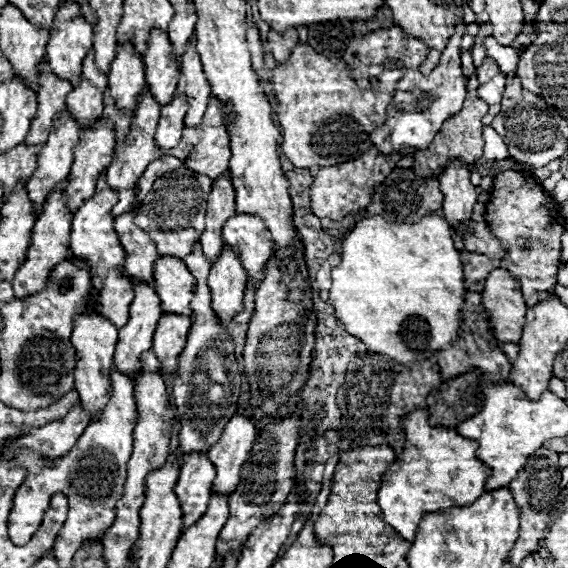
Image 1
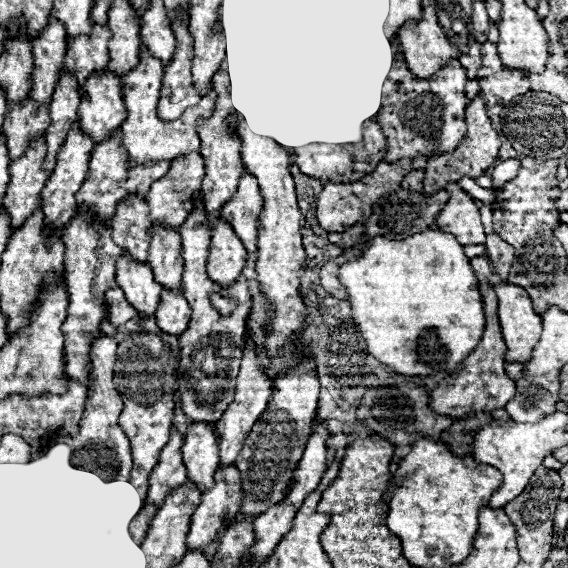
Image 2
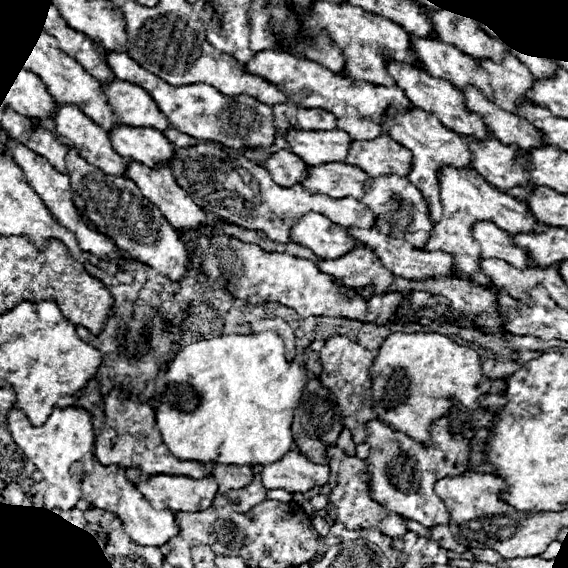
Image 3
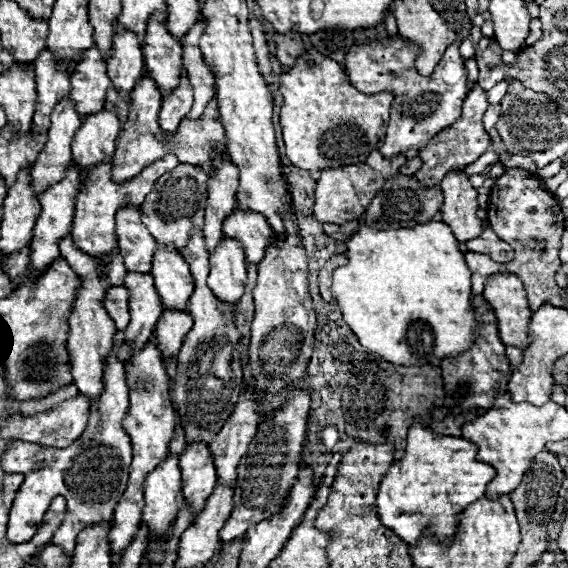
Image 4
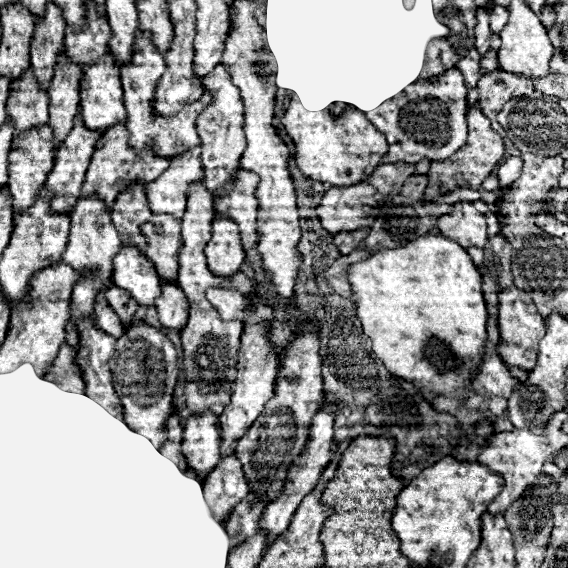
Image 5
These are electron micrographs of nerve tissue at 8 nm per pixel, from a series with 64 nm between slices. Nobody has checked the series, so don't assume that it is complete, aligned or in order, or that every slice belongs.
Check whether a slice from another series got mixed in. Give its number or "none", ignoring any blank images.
none

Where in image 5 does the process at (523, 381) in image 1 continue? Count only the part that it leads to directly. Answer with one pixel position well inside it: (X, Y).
(544, 394)

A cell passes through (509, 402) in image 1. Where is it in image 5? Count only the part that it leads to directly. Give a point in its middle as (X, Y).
(518, 456)

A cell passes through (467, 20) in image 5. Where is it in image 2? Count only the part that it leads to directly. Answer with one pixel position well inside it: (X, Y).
(445, 32)

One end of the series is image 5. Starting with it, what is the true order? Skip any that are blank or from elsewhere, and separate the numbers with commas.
5, 2, 3, 4, 1

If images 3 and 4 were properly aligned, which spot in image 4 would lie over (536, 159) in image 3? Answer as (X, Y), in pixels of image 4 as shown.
(84, 86)

